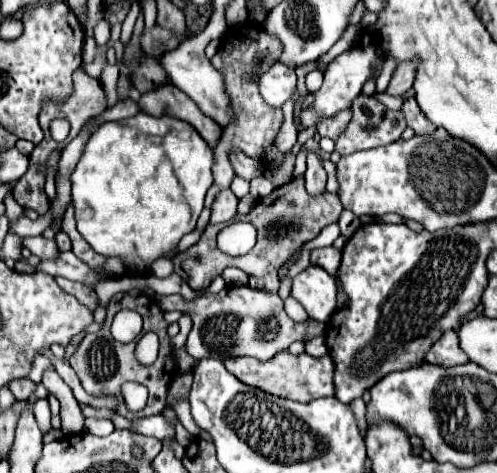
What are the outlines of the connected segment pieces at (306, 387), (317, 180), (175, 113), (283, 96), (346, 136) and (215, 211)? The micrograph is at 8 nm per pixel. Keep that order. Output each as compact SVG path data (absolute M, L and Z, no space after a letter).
M280 351L274 359L270 361L258 361L258 359L228 359L224 361L226 369L236 375L242 383L258 387L262 391L268 391L278 397L294 399L294 401L312 401L318 397L332 397L334 395L334 363L328 355L324 357L310 357L306 353L302 355L292 355L288 351Z
M308 153L308 169L306 169L306 191L310 195L322 193L326 187L326 171L322 167L322 159L316 153Z
M164 83L164 85L156 87L154 91L144 93L138 101L138 107L140 107L140 111L144 111L148 115L158 117L162 113L168 113L172 117L188 121L190 125L194 125L198 129L198 133L206 139L206 143L210 147L214 147L218 143L218 137L220 137L218 123L214 119L210 119L208 115L204 115L200 111L200 107L172 83Z
M274 63L258 79L258 89L262 99L272 107L282 107L296 89L296 73L284 63Z
M360 95L352 103L352 119L346 131L336 139L334 151L350 155L354 151L388 145L398 141L404 129L406 121L402 111L390 111L376 97Z
M230 189L220 191L212 207L210 223L228 223L236 217L236 213L238 213L238 197Z

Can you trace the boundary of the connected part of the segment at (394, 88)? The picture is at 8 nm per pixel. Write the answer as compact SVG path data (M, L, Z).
M400 63L390 79L390 85L386 89L388 95L394 95L394 97L404 97L406 91L412 87L414 83L414 63Z

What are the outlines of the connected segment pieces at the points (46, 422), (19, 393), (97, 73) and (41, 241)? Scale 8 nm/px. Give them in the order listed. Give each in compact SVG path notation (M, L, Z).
M40 399L34 405L34 416L36 423L40 429L52 429L50 425L50 407L48 407L48 399Z
M14 379L14 381L8 383L8 387L10 387L10 391L14 393L14 397L16 397L18 401L26 401L28 395L34 391L36 385L34 385L30 379Z
M106 44L104 46L97 45L95 60L93 61L93 63L84 66L84 69L89 76L91 76L95 79L100 78L102 69L103 69L103 65L106 61L106 52L109 47L110 47L109 44Z
M42 235L38 237L26 237L24 239L24 247L32 251L32 255L40 257L40 259L54 259L58 255L56 243L52 239L44 239Z

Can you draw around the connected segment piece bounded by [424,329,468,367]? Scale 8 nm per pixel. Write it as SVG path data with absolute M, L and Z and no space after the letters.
M446 331L428 351L428 355L424 357L426 363L434 363L434 365L442 365L442 367L454 367L454 365L462 365L468 361L468 357L464 355L464 351L458 347L458 335L456 331Z

